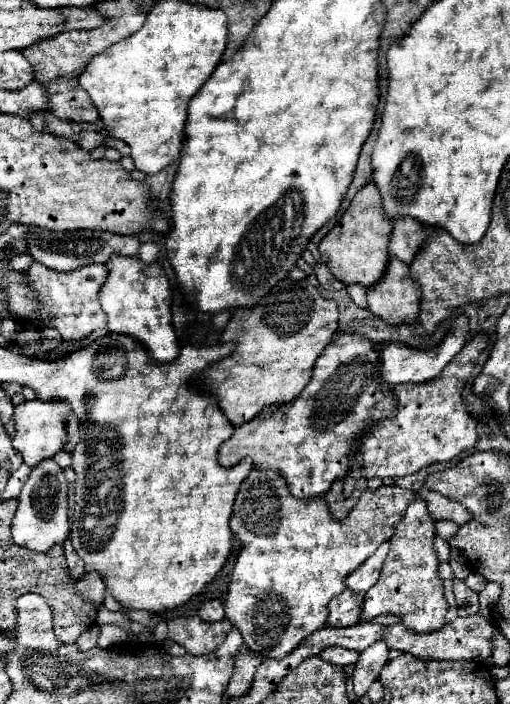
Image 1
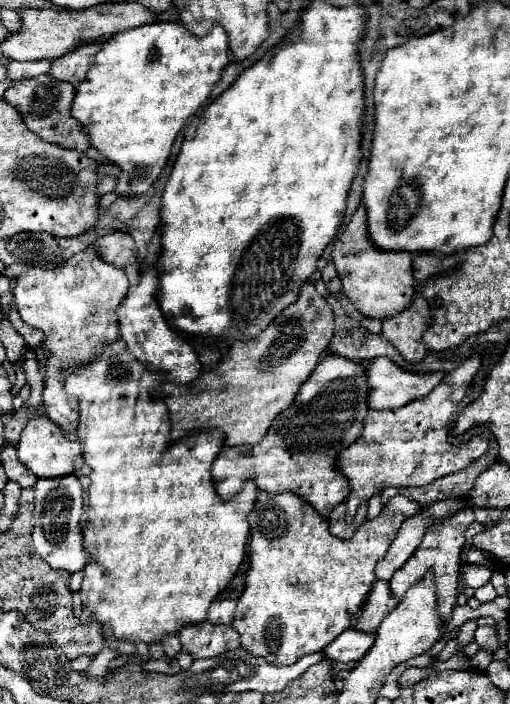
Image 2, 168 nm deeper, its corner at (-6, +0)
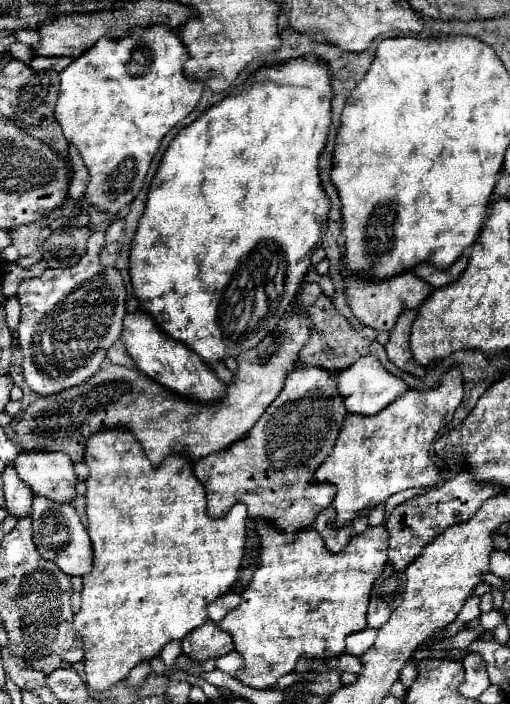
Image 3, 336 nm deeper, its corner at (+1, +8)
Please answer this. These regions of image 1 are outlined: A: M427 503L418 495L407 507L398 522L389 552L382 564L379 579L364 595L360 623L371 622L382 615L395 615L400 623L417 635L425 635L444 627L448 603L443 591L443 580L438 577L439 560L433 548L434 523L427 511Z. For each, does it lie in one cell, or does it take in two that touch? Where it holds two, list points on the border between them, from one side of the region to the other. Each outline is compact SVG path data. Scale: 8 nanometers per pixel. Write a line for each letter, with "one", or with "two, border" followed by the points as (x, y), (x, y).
A: one

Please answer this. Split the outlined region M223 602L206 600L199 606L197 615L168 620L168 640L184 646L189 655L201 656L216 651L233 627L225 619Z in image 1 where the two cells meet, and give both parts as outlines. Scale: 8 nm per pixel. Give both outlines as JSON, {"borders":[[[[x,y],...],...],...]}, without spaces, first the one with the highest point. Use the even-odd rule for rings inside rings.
{"borders":[[[[210,599],[201,603],[197,610],[197,616],[199,619],[203,619],[206,622],[218,622],[225,619],[225,612],[223,608],[223,600]]],[[[197,615],[180,616],[167,622],[168,640],[184,646],[187,654],[201,656],[213,653],[226,639],[233,625],[228,619],[206,622]]]]}

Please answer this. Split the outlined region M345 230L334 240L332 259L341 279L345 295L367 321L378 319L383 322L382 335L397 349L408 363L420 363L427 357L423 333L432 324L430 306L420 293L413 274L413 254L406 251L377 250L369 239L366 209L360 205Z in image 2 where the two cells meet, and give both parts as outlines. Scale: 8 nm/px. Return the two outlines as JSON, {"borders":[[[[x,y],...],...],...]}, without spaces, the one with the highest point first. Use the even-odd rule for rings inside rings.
{"borders":[[[[362,204],[351,217],[352,219],[346,225],[345,230],[337,234],[331,256],[341,279],[341,291],[347,295],[357,311],[367,318],[367,321],[378,319],[383,322],[404,311],[409,307],[409,304],[412,304],[416,294],[421,292],[421,284],[418,284],[413,274],[413,254],[406,251],[377,250],[368,236],[366,209]]],[[[421,293],[400,314],[383,321],[382,335],[408,363],[420,363],[427,357],[423,333],[432,324],[430,306]]]]}

